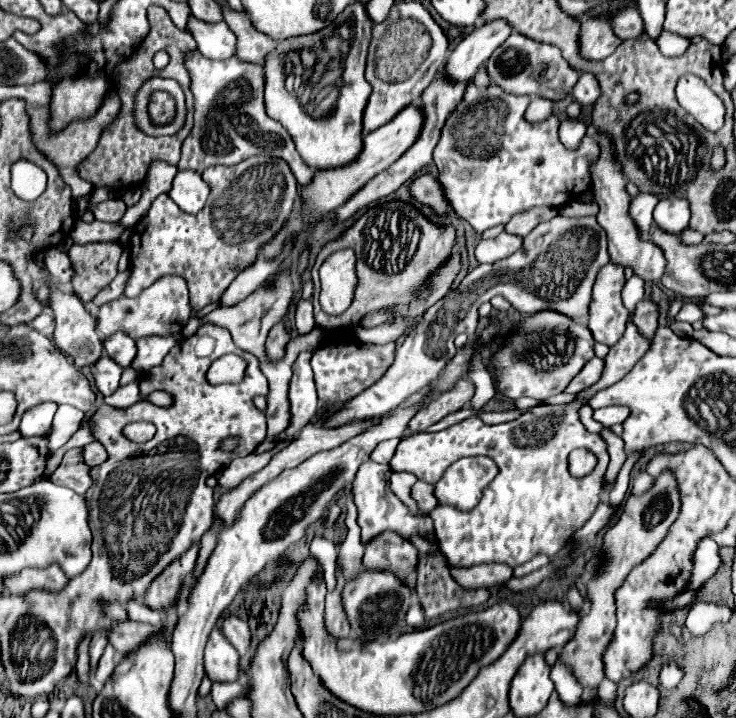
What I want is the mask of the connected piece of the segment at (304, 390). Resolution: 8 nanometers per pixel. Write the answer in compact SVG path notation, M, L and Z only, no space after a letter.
M304 351L294 362L292 370L292 380L290 380L290 428L286 430L286 436L302 430L310 420L312 414L316 414L318 408L318 398L316 398L316 384L314 384L314 374L310 368L310 351Z

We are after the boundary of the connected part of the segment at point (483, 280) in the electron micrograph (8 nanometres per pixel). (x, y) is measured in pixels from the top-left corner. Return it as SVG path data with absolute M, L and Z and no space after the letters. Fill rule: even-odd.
M556 216L548 222L538 224L524 238L524 244L518 252L494 264L480 264L460 282L458 288L450 290L442 300L428 308L422 320L406 334L406 338L398 346L396 358L386 370L386 374L374 386L366 388L362 394L344 404L338 412L334 412L328 418L326 426L342 426L350 420L380 418L388 410L396 408L400 402L424 390L432 380L440 376L448 360L454 358L454 336L468 334L468 338L474 338L478 324L478 308L498 294L504 296L522 314L558 310L574 320L584 318L588 314L596 274L608 262L610 258L606 250L606 232L600 228L594 216L572 220Z

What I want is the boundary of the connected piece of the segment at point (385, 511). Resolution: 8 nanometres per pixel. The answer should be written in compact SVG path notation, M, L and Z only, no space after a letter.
M372 460L364 462L352 482L352 494L354 494L354 502L358 506L358 526L360 526L360 538L362 544L368 544L372 538L376 538L376 534L382 534L386 530L394 530L400 532L402 536L410 536L416 532L428 532L432 530L432 518L424 516L424 518L416 518L408 512L408 508L392 494L390 490L390 466L388 464L376 464Z

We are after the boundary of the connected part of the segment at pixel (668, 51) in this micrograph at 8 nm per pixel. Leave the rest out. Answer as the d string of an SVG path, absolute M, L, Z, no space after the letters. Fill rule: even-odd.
M668 30L660 32L660 36L656 38L656 44L664 56L680 56L690 46L688 38L680 38Z

